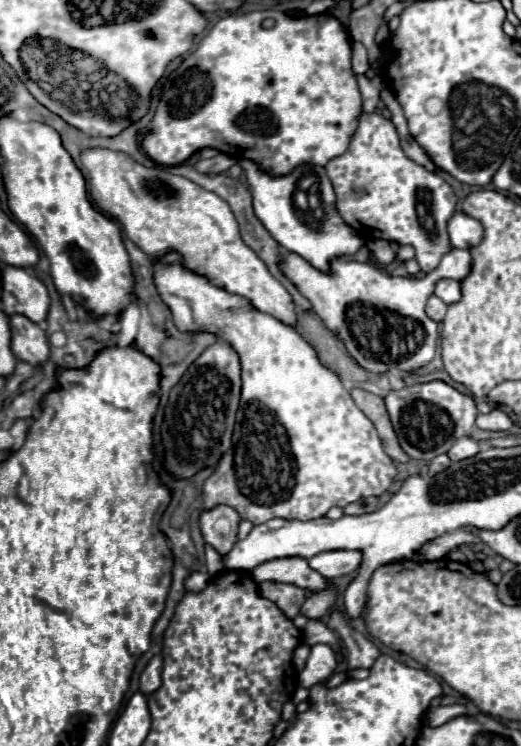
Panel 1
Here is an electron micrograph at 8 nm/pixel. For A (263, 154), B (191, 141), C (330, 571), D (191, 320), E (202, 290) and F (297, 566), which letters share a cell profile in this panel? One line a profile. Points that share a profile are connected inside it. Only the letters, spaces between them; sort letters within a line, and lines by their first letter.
A B
C
D E
F

